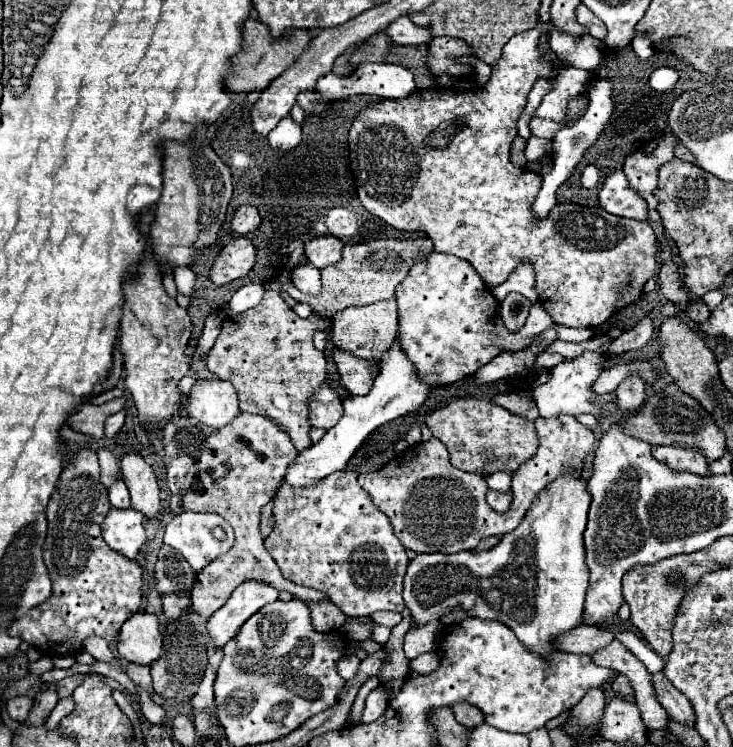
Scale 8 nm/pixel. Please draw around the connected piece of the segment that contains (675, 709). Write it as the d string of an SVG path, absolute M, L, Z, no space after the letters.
M655 672L653 674L653 690L657 694L659 704L667 710L667 714L683 724L683 726L693 726L695 724L695 716L693 716L693 706L691 702L665 678L663 672Z

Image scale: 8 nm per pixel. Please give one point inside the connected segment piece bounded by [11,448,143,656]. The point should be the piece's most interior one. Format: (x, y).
(94, 591)

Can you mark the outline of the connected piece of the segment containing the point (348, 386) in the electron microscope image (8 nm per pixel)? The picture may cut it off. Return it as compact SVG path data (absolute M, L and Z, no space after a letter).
M335 348L333 360L337 364L341 386L353 396L369 394L373 380L377 378L377 360L363 360L357 356L349 356L349 352Z

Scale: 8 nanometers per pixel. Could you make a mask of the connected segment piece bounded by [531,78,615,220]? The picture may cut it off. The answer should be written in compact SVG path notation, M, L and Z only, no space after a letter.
M605 78L595 80L595 82L591 80L591 82L587 84L587 94L589 94L589 100L591 100L587 112L585 112L573 126L563 126L563 128L557 132L557 136L553 138L555 166L553 166L553 170L551 170L549 174L543 176L543 186L541 186L539 194L535 196L533 206L531 206L531 212L533 212L533 216L535 216L537 220L543 220L543 218L549 216L549 212L551 212L553 206L557 204L557 200L555 200L555 190L571 176L573 168L579 164L579 160L581 160L581 156L585 154L585 150L597 140L597 136L599 136L601 130L605 128L607 120L611 118L615 98L613 98L613 88L609 86L609 80L605 80Z

